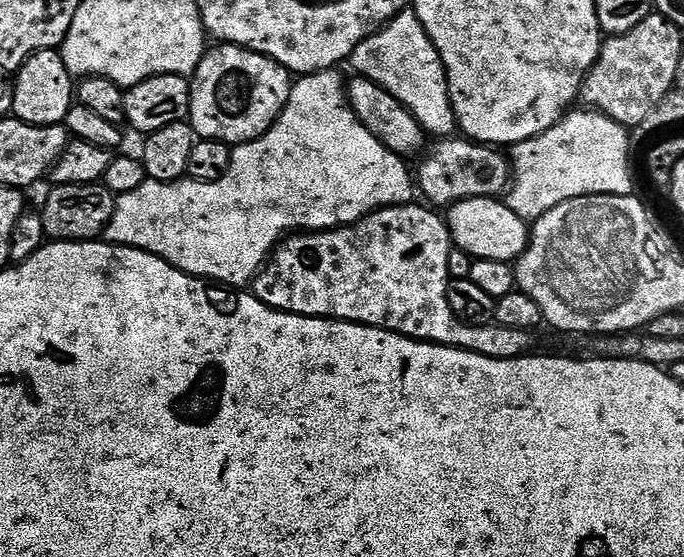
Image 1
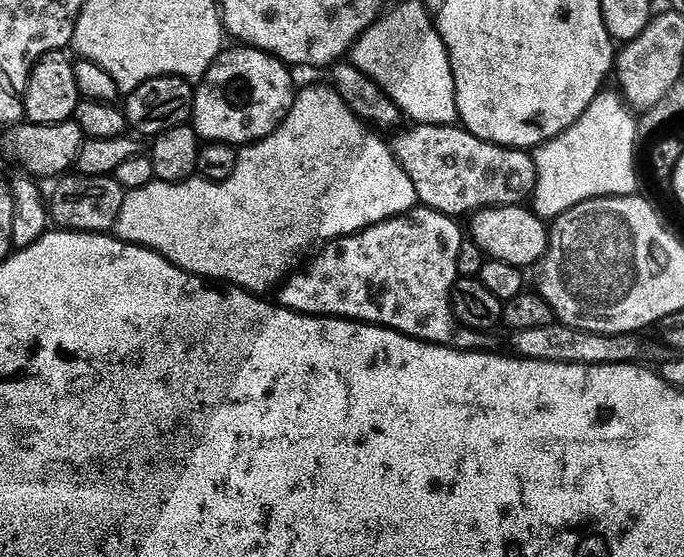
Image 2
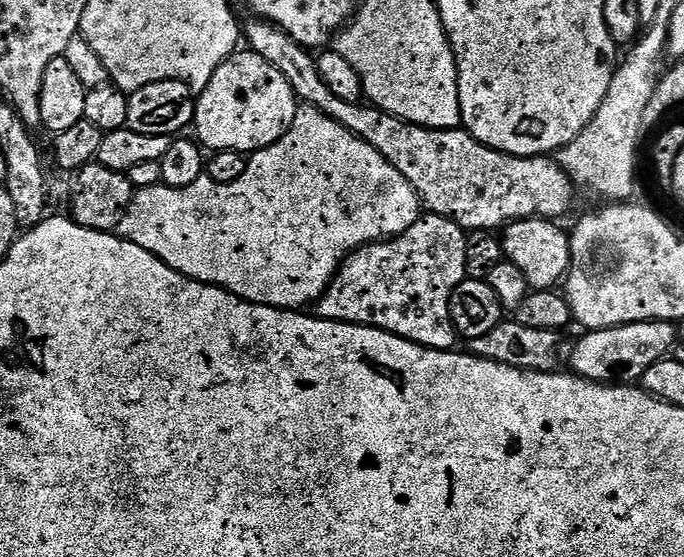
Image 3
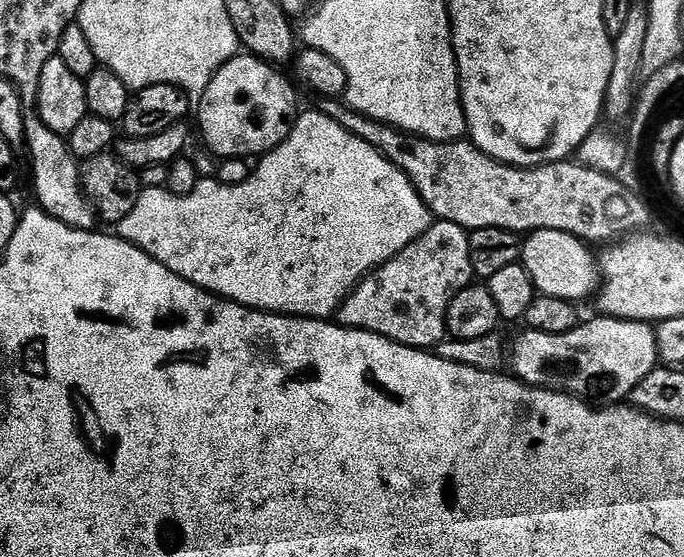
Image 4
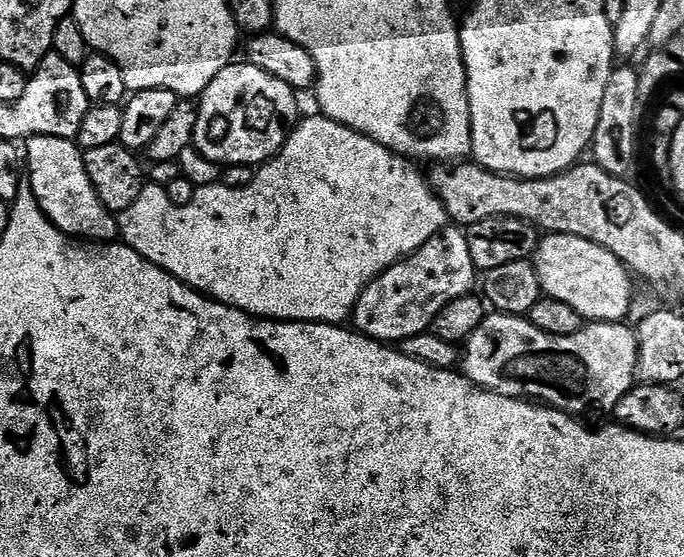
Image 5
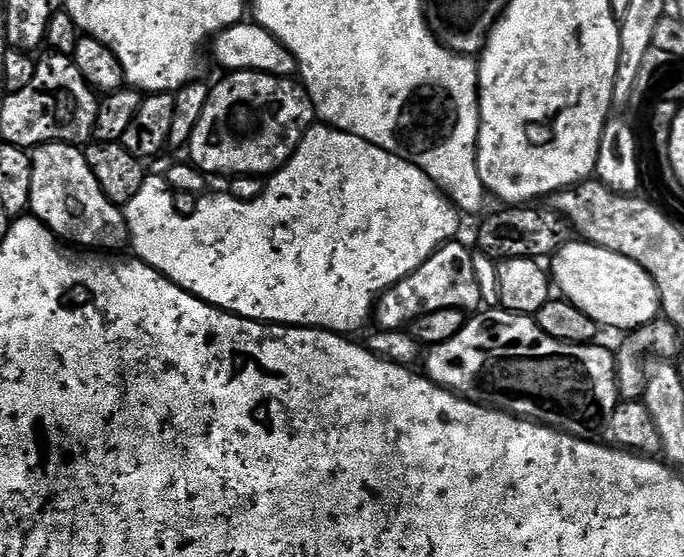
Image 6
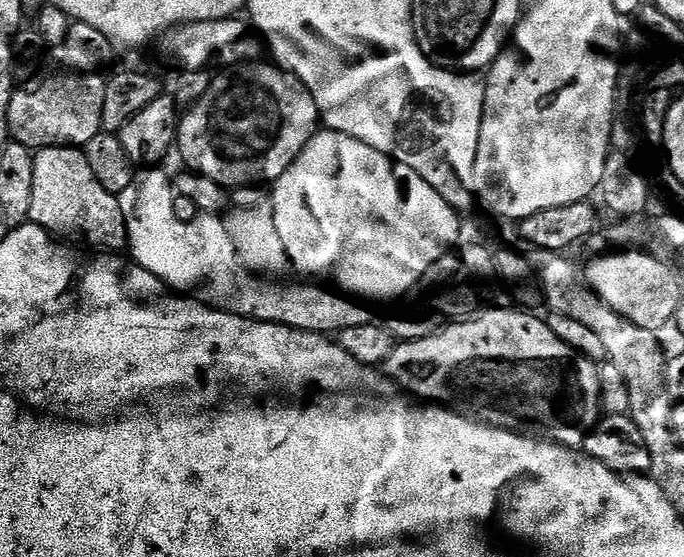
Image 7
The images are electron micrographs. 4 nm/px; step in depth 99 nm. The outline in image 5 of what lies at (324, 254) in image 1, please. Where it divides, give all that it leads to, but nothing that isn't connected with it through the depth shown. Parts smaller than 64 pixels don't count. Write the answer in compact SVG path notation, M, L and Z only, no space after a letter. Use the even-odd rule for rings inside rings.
M445 226L417 252L405 256L370 281L358 298L350 320L356 323L353 324L355 331L361 336L396 346L406 338L429 331L444 307L454 298L469 295L475 284L477 287L478 273L474 258L470 258L467 235L459 227Z

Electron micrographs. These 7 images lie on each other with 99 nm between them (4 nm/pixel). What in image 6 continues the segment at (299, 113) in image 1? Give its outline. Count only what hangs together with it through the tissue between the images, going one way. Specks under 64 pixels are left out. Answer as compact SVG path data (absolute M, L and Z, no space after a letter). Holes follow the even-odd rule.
M323 122L317 123L304 133L300 145L292 151L292 157L267 177L262 194L258 194L258 198L239 200L228 195L227 191L220 190L217 196L201 195L198 210L194 210L194 214L183 216L178 214L178 210L174 210L172 193L163 175L148 174L145 175L138 194L134 194L128 204L123 205L124 217L128 223L130 248L135 259L158 270L167 280L174 282L182 290L194 294L199 300L213 304L224 312L232 312L247 320L258 320L262 324L307 326L341 334L356 334L352 332L358 331L367 320L369 323L373 319L374 305L380 295L402 278L414 274L414 270L418 270L418 266L422 266L422 262L426 262L426 258L430 258L430 254L437 252L443 244L455 241L456 231L459 230L460 219L462 219L456 205L436 187L436 183L425 172L418 170L418 166L398 158L398 154L390 154L390 150L382 150L366 142L366 138L346 134L337 128L328 127Z

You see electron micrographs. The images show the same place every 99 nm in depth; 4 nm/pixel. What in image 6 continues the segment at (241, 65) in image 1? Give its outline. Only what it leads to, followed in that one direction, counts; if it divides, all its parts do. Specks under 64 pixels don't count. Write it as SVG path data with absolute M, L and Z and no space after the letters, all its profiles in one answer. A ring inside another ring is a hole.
M228 72L225 77L225 80L221 84L213 83L211 85L212 93L206 102L206 110L202 110L202 118L198 118L198 126L194 126L194 134L192 135L190 145L190 153L192 152L192 156L190 156L191 163L195 164L205 174L213 174L212 172L228 172L227 174L271 174L277 168L281 168L292 157L292 151L300 145L301 140L304 138L304 133L313 127L314 109L312 107L312 99L309 98L303 83L286 76L271 76L265 72Z

